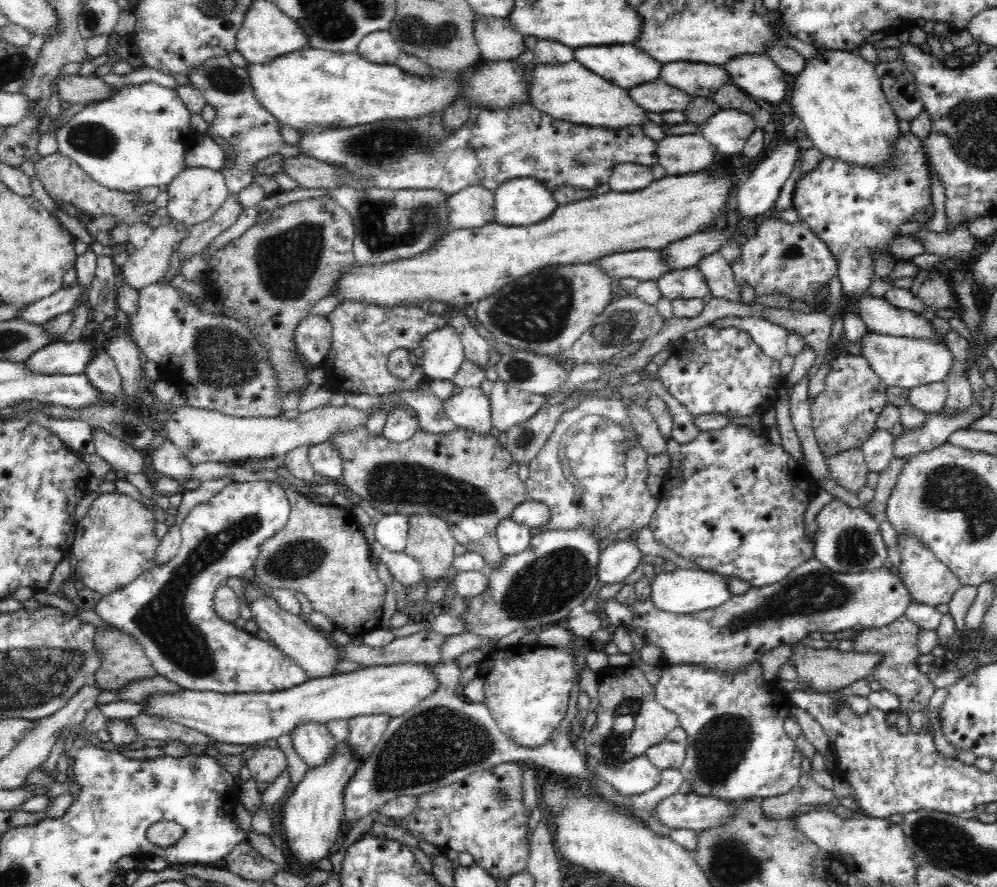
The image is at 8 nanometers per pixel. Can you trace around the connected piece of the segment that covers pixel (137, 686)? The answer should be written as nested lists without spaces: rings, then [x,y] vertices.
[[[156,675],[152,678],[138,678],[138,680],[130,680],[118,688],[118,690],[105,690],[97,698],[97,704],[108,704],[109,702],[131,701],[140,703],[143,699],[155,692],[176,692],[180,686],[175,682],[170,682],[164,676]]]

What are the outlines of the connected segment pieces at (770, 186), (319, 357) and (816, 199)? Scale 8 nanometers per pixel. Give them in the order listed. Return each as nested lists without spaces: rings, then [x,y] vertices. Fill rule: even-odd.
[[[784,142],[780,144],[776,150],[772,152],[763,161],[760,161],[754,168],[754,171],[750,173],[750,177],[736,192],[736,204],[734,210],[740,217],[754,218],[764,214],[767,210],[770,210],[780,194],[782,185],[789,178],[794,164],[800,154],[800,149],[796,146],[796,142]]]
[[[308,313],[294,328],[292,341],[312,367],[322,367],[330,345],[328,319]]]
[[[899,132],[893,142],[889,160],[884,165],[852,165],[840,158],[822,156],[819,166],[802,174],[793,190],[792,207],[796,209],[800,222],[824,242],[832,256],[836,257],[836,276],[842,289],[844,300],[843,327],[849,342],[858,342],[868,332],[866,323],[853,311],[853,304],[868,295],[873,278],[875,277],[874,261],[880,255],[890,254],[891,241],[902,236],[900,227],[914,220],[916,214],[924,213],[932,204],[931,171],[927,150],[923,141],[912,133]]]

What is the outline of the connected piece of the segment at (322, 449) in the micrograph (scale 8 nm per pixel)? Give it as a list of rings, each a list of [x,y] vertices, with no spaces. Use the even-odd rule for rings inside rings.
[[[326,441],[308,448],[308,463],[316,475],[340,480],[343,474],[343,460],[340,449],[334,442]]]

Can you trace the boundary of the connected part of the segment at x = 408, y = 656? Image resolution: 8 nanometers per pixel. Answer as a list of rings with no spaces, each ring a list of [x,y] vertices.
[[[416,632],[405,637],[395,638],[386,648],[353,646],[341,647],[343,659],[364,665],[364,667],[389,666],[392,664],[426,664],[434,666],[442,661],[442,644],[448,636],[427,632]]]

